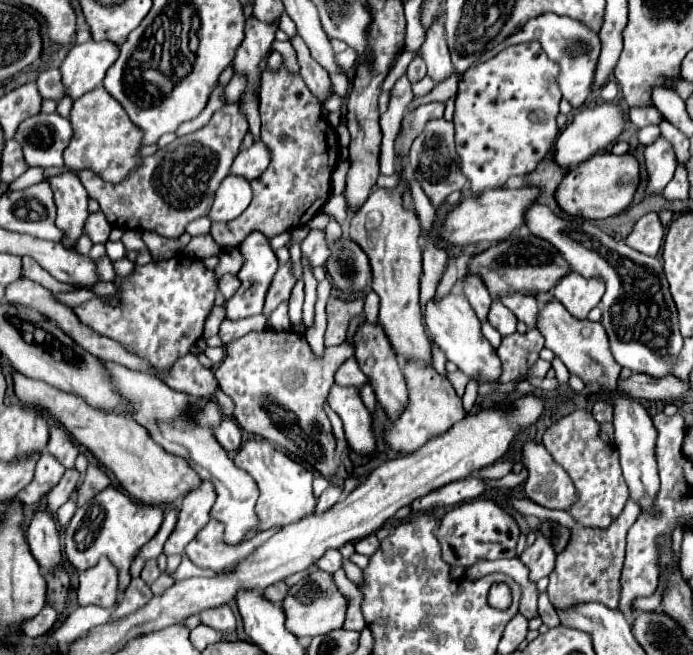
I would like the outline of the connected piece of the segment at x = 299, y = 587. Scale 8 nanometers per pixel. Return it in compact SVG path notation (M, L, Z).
M317 570L309 576L305 576L303 580L299 580L295 586L291 586L287 598L283 600L283 608L287 614L287 626L299 638L329 634L329 630L341 628L345 622L347 606L349 606L349 602L337 588L333 574L327 574L323 570Z

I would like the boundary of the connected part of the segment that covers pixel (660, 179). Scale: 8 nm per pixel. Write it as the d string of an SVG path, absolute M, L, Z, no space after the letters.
M659 136L651 146L645 148L645 162L649 170L649 184L647 194L661 192L665 184L673 178L677 158L673 146L665 140L665 136Z

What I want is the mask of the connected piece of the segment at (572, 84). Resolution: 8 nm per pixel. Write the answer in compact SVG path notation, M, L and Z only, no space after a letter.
M541 14L533 20L529 20L517 34L509 36L505 42L502 42L491 52L483 54L483 61L492 58L505 48L521 44L521 42L531 42L537 40L541 42L545 54L559 62L561 66L561 74L559 74L559 88L563 92L563 98L569 100L569 104L573 108L579 108L585 104L585 100L591 96L591 84L593 84L593 74L595 74L595 64L599 58L599 36L593 34L591 30L585 30L585 26L581 26L581 22L573 22L573 18L565 18L565 16L557 16L557 14Z

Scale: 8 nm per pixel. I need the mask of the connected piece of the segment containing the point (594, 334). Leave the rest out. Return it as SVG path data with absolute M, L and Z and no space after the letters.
M555 298L551 302L547 302L545 306L539 308L537 312L537 330L543 334L545 338L545 348L549 348L551 352L555 352L555 356L559 356L563 360L563 364L567 366L567 370L571 374L577 374L583 382L585 382L585 392L597 392L601 386L605 388L605 394L611 394L621 366L617 366L611 350L609 350L609 342L607 342L607 334L605 328L599 322L577 322L577 318L573 318L565 306L561 306L561 302L557 302Z

